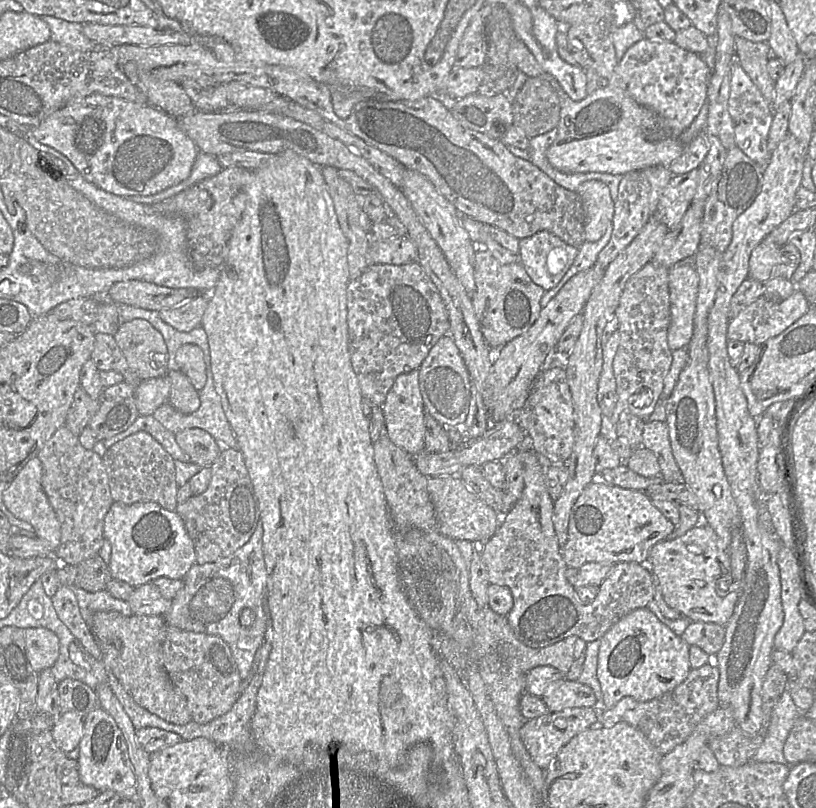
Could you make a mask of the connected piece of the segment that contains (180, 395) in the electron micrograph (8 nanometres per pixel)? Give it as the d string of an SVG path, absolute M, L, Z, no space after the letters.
M168 368L165 376L170 382L168 403L183 414L191 414L200 406L198 391L181 371Z

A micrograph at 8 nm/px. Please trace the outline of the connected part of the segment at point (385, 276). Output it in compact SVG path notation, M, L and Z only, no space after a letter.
M417 262L391 265L391 264L373 264L356 279L351 280L347 287L347 324L348 324L348 346L351 364L359 382L359 387L365 401L373 406L380 406L385 402L386 396L393 386L395 379L402 374L418 369L427 357L431 348L444 336L449 335L450 322L445 304L430 278L423 268Z

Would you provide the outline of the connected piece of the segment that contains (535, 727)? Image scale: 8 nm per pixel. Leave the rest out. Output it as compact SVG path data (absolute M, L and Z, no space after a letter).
M567 708L526 720L520 729L520 736L532 760L545 771L563 746L577 734L590 729L597 720L598 710L595 708Z

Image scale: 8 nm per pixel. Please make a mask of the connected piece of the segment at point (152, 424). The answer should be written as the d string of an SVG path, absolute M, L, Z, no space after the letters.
M154 415L139 416L136 421L125 431L105 441L99 441L101 442L101 449L105 451L119 441L138 432L149 433L174 460L189 462L189 457L183 452L176 442L175 435L166 429L154 417Z

